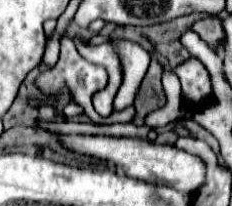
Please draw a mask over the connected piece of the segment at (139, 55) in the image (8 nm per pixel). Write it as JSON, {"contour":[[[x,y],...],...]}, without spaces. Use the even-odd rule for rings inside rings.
{"contour":[[[113,40],[123,64],[123,84],[113,100],[113,110],[125,110],[133,104],[137,88],[149,66],[149,52],[129,40]]]}

